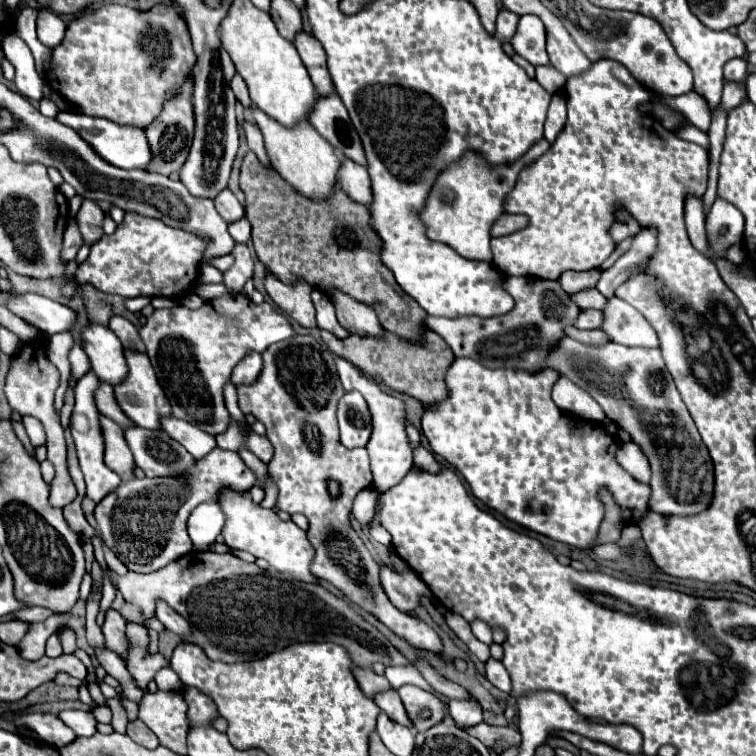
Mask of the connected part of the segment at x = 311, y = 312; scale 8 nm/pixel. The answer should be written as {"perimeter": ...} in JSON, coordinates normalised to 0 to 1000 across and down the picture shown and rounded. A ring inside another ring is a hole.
{"perimeter":[[[352,360],[352,386],[354,392],[376,410],[381,413],[397,431],[402,434],[421,434],[418,429],[418,410],[410,394],[413,378],[407,373],[389,373],[376,376],[370,373],[360,360]]]}

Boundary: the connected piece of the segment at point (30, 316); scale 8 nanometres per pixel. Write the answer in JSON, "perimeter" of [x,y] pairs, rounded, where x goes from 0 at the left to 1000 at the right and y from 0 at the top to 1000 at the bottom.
{"perimeter":[[[45,386],[16,389],[13,397],[8,399],[8,407],[32,426],[50,431],[61,442],[77,442],[93,437],[101,421],[101,415],[90,405]]]}

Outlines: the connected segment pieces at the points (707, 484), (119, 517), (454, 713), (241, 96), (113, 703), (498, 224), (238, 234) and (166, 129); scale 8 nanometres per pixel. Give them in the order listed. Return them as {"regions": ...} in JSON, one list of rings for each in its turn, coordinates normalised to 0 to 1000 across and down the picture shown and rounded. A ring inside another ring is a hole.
{"regions":[[[[746,444],[722,476],[725,487],[757,503],[751,505],[749,500],[738,500],[730,513],[730,529],[743,545],[757,545],[783,558],[794,558],[802,548],[804,556],[833,574],[833,582],[847,587],[862,622],[860,675],[870,680],[907,683],[937,672],[944,648],[942,606],[892,511],[886,492],[878,484],[870,460],[831,460],[820,455],[783,460]],[[910,611],[915,611],[915,624],[907,622]]],[[[283,593],[275,603],[259,608],[259,619],[249,624],[249,638],[243,630],[161,635],[159,646],[146,651],[127,669],[124,685],[132,693],[138,717],[169,749],[169,754],[204,757],[251,730],[246,688],[254,672],[259,672],[265,664],[288,661],[291,648],[302,646],[328,651],[336,640],[339,630],[320,611],[315,598]]],[[[627,923],[619,929],[595,926],[595,947],[606,963],[624,963],[638,955],[638,937]]],[[[310,98],[310,103],[307,103],[307,119],[310,119],[310,124],[312,124],[312,130],[323,138],[323,143],[331,143],[331,127],[328,127],[328,116],[325,116],[325,111],[323,111],[323,106],[320,106],[320,101],[317,98]]],[[[159,922],[140,925],[140,929],[148,940],[147,959],[151,967],[165,971],[171,954],[168,951],[167,940],[159,929]]],[[[664,283],[648,302],[648,312],[651,315],[659,315],[659,312],[669,312],[669,310],[677,310],[688,302],[693,302],[698,296],[698,288],[696,286],[688,286],[688,283]]],[[[317,288],[317,291],[307,294],[307,296],[302,296],[302,307],[315,323],[325,323],[328,315],[331,315],[331,296],[328,296],[325,288]]],[[[254,103],[243,108],[238,122],[220,135],[214,151],[193,169],[193,183],[196,190],[201,193],[201,212],[190,225],[201,228],[235,228],[249,206],[251,190],[254,190],[254,177],[257,177],[257,148],[254,148]]]]}

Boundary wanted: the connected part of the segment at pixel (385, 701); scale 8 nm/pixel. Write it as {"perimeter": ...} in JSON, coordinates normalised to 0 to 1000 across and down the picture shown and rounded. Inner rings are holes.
{"perimeter":[[[511,913],[511,915],[500,915],[495,921],[495,929],[519,950],[524,952],[526,958],[534,958],[542,963],[542,952],[540,952],[540,944],[534,939],[534,931],[529,926],[529,921],[524,921],[524,913]]]}

